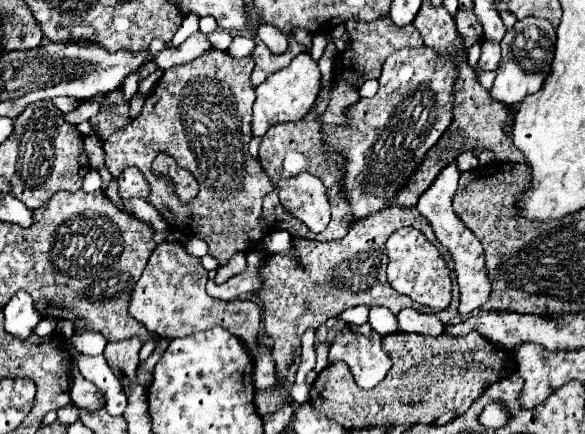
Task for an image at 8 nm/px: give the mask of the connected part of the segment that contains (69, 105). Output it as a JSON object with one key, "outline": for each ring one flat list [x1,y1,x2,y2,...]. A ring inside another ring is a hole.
{"outline":[[55,97,53,102,63,114,74,110,80,104,79,100,70,97]]}

